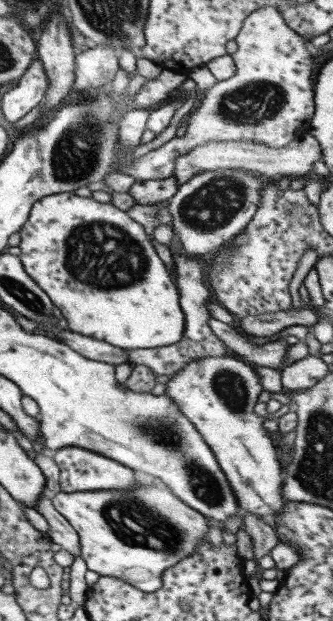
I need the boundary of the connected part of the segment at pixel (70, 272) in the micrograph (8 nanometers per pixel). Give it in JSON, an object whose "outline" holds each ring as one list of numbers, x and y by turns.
{"outline":[[75,192,46,195,45,198,34,203,29,212,28,221,22,226,19,232,21,235,21,243,17,245,17,247,21,250,19,255,20,262,22,262,26,274,48,295,51,301,54,301,54,306,64,313,64,317,66,317,66,321,68,321,68,325,70,325,70,330,128,350,162,346,168,347,182,339,186,319,179,305,179,289,176,287,175,281,173,280,174,276,168,273,162,259,160,259,152,243,146,236,142,225,134,221,127,211,114,207,114,204,110,202,100,202,94,199,94,197,78,196]]}

